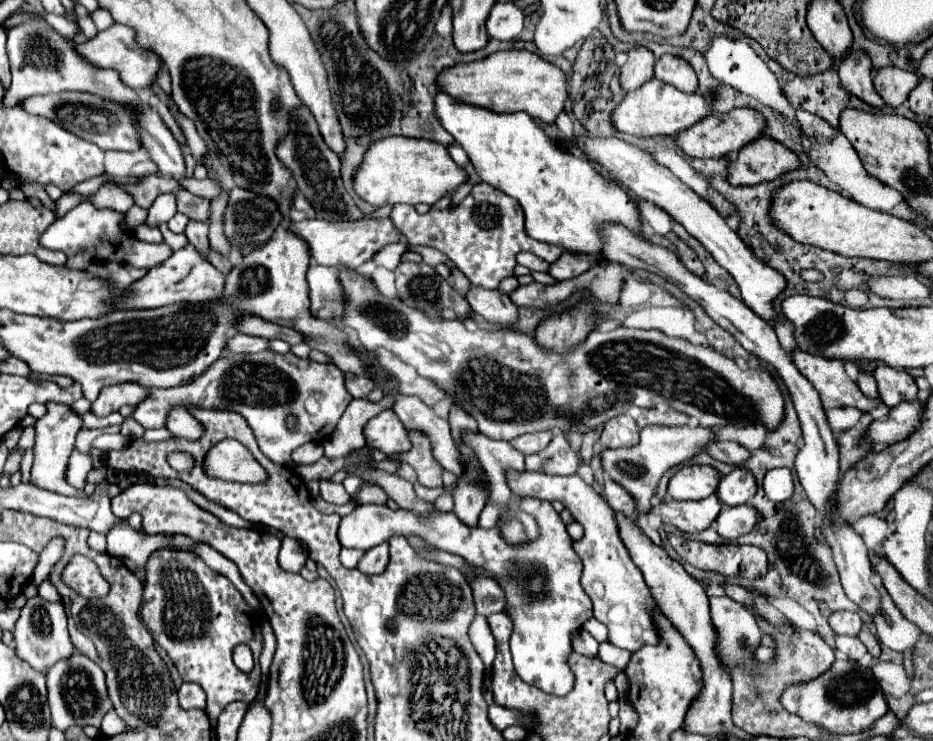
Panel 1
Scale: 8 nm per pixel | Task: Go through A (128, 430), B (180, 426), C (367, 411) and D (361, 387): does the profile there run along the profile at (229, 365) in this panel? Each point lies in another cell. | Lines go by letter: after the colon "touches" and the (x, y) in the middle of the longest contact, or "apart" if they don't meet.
A: touches (137, 421)
B: touches (170, 410)
C: touches (337, 422)
D: touches (347, 390)

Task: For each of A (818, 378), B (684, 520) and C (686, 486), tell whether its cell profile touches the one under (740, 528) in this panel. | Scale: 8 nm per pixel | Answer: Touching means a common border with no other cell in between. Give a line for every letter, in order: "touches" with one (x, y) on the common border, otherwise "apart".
A: apart
B: touches (717, 515)
C: apart

